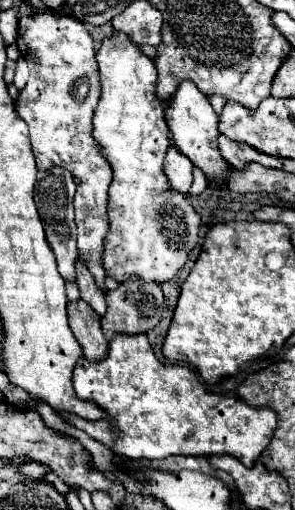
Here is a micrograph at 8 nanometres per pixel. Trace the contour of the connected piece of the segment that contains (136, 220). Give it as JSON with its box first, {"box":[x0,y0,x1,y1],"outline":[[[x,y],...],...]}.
{"box":[94,33,200,283],"outline":[[[114,33],[110,39],[104,39],[98,55],[100,71],[100,101],[94,109],[94,141],[100,145],[104,159],[112,167],[112,183],[108,189],[108,223],[110,229],[104,237],[102,267],[108,277],[124,283],[128,279],[144,279],[154,283],[166,283],[176,277],[176,273],[186,265],[188,253],[198,243],[200,215],[190,205],[188,197],[180,191],[174,191],[164,175],[162,161],[164,153],[170,147],[170,131],[164,121],[164,107],[154,93],[156,69],[150,57],[146,57],[138,45],[130,43],[128,37]]]}

